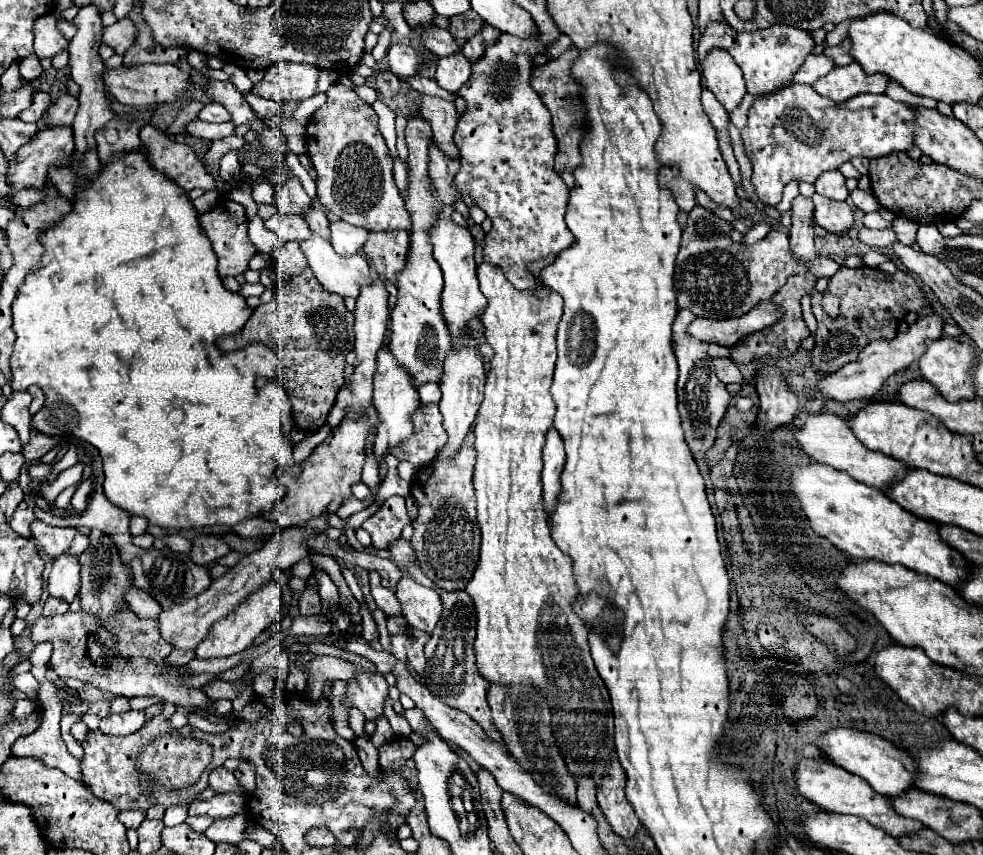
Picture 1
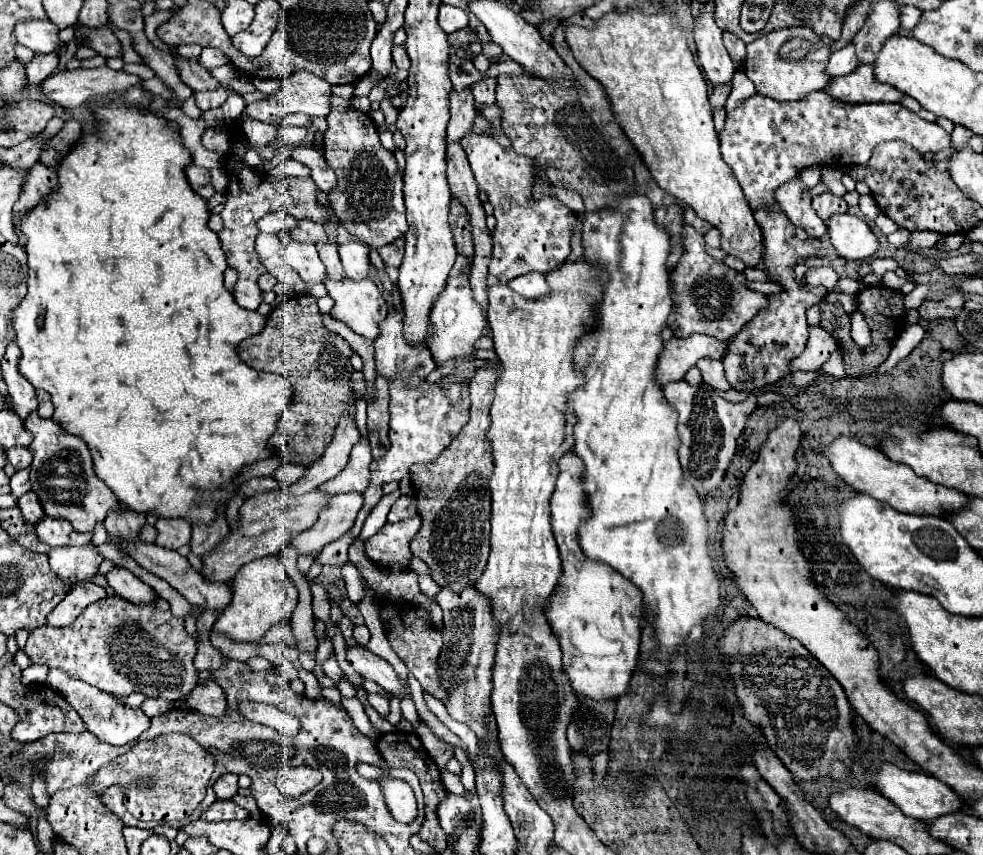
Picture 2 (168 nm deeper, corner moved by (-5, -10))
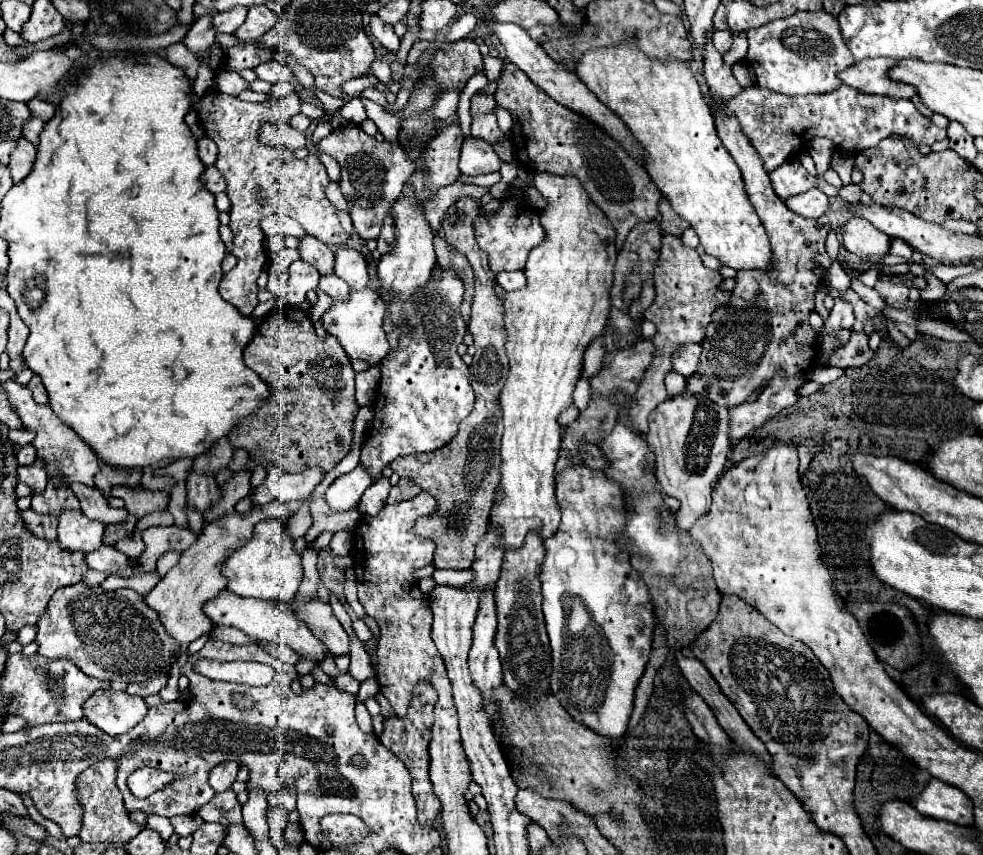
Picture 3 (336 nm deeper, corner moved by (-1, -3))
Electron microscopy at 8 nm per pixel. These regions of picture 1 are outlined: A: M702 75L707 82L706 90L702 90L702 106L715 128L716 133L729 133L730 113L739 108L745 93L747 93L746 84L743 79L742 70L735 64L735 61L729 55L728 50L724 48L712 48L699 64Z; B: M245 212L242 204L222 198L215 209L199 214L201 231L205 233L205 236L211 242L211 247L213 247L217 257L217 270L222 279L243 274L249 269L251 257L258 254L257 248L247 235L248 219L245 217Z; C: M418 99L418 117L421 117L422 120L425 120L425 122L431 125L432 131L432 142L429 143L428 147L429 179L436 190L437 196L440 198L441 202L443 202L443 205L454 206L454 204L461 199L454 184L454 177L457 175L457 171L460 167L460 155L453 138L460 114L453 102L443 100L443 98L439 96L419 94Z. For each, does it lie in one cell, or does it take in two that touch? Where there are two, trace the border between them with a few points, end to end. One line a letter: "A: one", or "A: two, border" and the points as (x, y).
A: two, border (707, 89), (718, 101), (729, 113)
B: one
C: two, border (432, 141), (449, 156), (459, 157)

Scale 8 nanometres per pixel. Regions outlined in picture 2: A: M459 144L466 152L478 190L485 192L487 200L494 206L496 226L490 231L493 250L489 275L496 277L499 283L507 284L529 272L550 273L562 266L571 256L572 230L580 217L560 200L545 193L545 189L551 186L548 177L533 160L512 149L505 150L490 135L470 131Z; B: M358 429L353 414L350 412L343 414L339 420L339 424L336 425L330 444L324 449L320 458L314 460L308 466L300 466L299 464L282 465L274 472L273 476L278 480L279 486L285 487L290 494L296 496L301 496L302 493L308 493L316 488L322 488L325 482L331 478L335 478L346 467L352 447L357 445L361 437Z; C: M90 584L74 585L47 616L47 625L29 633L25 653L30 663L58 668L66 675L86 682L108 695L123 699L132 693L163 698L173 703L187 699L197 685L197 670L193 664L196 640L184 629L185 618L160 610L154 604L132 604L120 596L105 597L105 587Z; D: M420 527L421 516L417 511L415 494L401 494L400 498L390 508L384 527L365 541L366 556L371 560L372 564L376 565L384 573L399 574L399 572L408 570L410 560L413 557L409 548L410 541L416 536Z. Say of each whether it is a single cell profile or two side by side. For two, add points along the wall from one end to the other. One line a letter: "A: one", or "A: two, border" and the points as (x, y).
A: one
B: two, border (310, 464), (300, 477), (285, 487)
C: two, border (105, 597), (90, 603), (67, 625), (47, 625)
D: two, border (417, 513), (399, 521), (387, 521)

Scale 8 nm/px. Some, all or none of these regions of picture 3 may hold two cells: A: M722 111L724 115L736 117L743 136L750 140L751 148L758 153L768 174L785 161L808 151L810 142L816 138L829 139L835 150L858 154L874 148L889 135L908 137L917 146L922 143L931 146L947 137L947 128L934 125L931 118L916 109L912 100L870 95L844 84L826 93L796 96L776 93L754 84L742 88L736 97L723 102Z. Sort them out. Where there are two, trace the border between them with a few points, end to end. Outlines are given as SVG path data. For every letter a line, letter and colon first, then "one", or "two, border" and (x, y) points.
A: one

